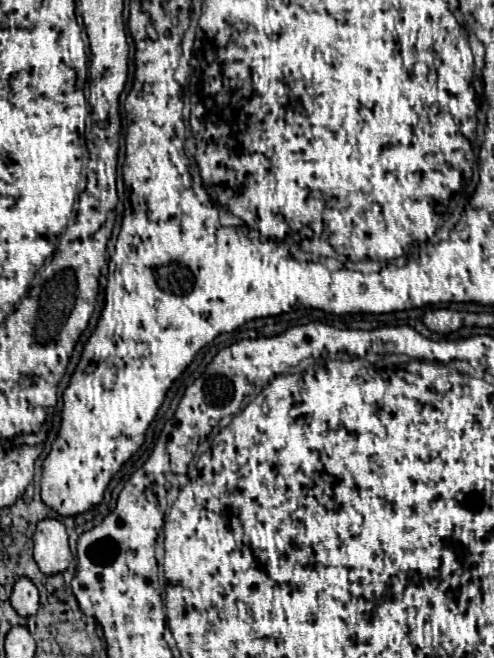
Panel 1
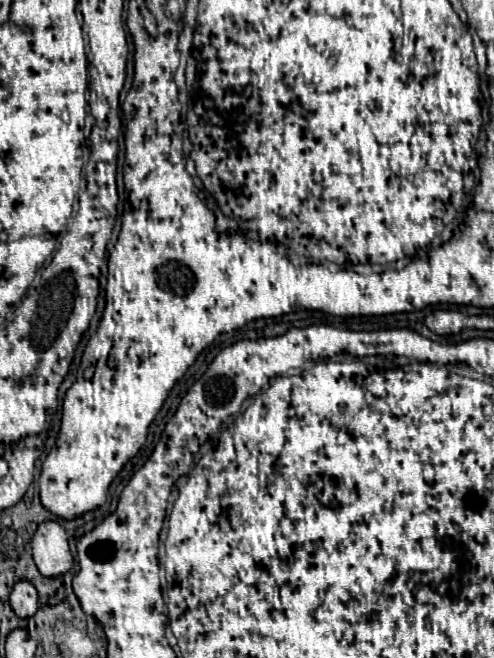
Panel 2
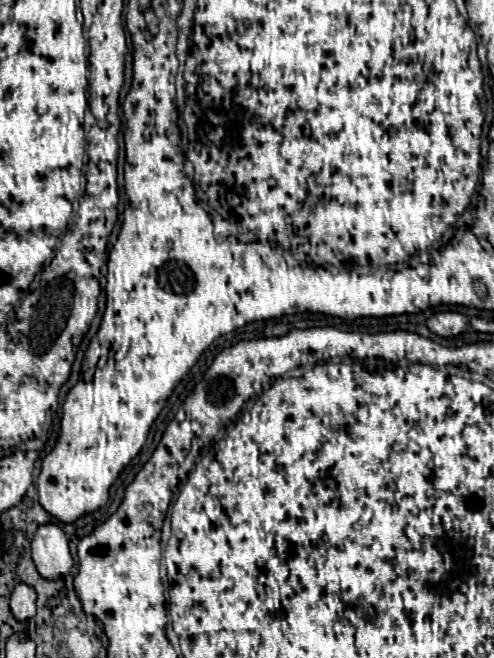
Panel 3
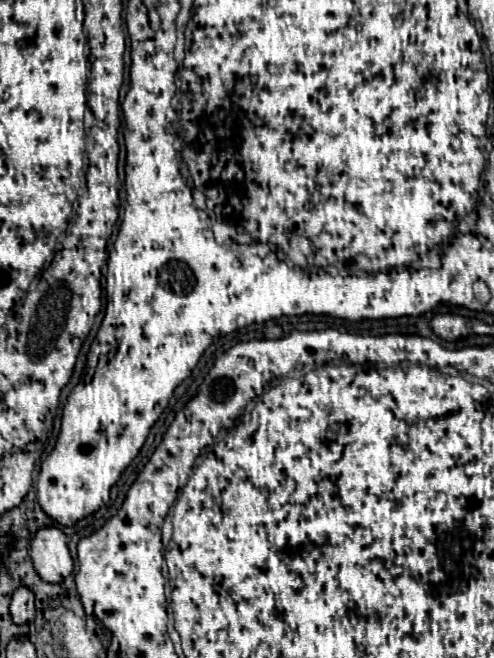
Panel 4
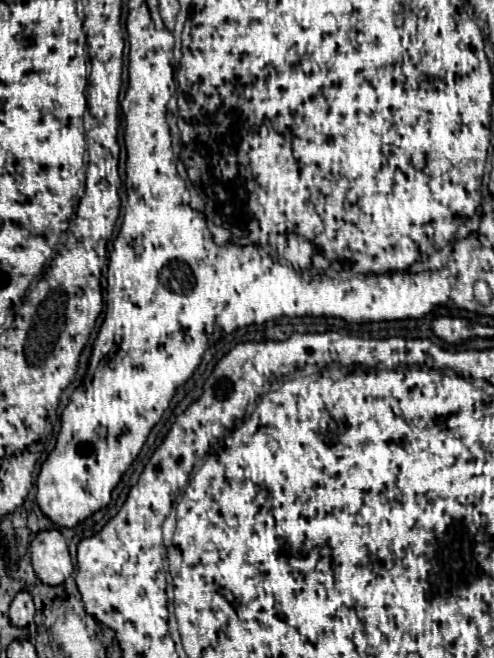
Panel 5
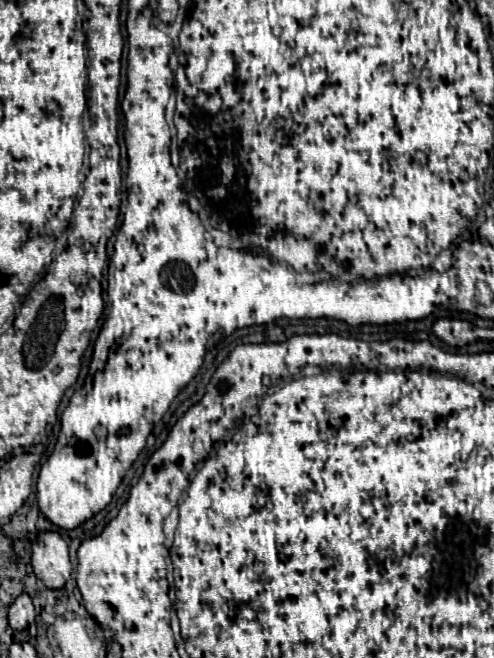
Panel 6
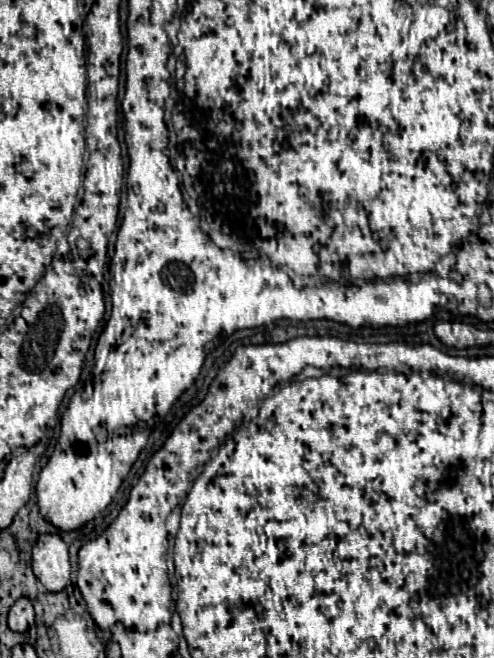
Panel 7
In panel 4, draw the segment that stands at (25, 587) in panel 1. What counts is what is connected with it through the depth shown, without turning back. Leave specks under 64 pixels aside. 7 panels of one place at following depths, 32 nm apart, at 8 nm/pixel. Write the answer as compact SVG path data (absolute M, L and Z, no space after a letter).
M18 588L16 596L10 602L10 616L14 624L28 624L34 620L36 608L34 608L34 596L28 588Z

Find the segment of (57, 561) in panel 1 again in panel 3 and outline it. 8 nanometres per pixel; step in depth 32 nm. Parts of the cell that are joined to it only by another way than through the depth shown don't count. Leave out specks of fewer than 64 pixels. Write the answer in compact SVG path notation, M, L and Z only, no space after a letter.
M44 524L32 538L32 560L46 580L58 580L70 574L74 560L68 550L68 538L56 524Z

